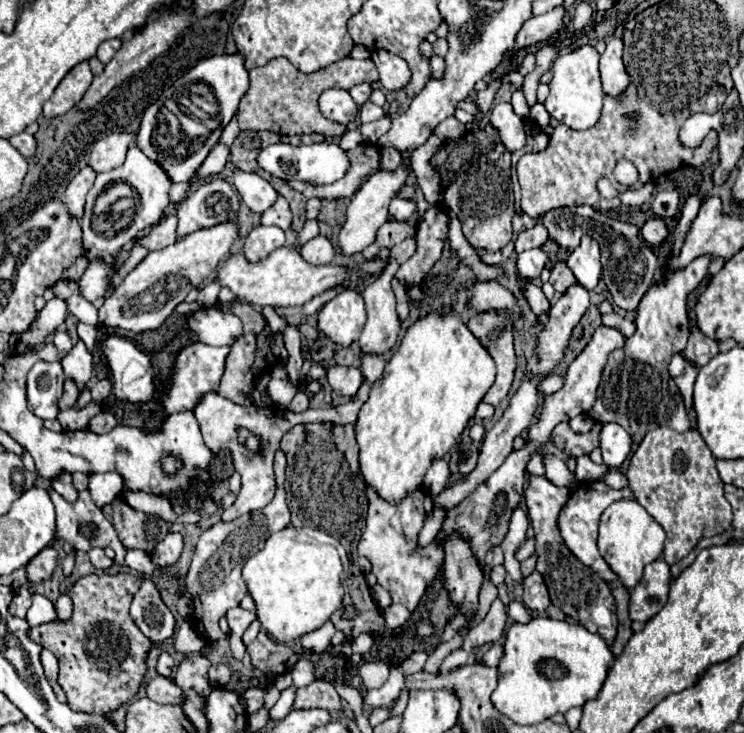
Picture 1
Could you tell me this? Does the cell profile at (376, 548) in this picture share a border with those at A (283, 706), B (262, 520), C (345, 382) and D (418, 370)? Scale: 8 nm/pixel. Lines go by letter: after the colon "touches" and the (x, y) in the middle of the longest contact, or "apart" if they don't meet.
A: apart
B: apart
C: apart
D: touches (388, 500)

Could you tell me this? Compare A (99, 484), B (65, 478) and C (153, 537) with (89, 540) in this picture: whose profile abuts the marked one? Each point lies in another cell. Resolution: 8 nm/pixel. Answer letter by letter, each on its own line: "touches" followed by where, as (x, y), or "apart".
A: touches (93, 500)
B: touches (63, 496)
C: touches (123, 545)

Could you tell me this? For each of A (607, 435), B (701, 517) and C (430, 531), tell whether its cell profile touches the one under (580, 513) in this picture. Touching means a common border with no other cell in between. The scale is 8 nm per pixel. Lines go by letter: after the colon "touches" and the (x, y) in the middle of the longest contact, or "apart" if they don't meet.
A: apart
B: touches (631, 491)
C: apart

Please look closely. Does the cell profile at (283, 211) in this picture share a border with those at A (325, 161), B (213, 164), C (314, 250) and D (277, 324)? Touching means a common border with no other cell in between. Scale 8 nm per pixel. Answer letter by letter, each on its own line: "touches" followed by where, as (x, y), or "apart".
A: apart
B: apart
C: apart
D: apart

